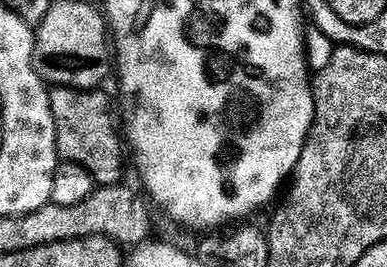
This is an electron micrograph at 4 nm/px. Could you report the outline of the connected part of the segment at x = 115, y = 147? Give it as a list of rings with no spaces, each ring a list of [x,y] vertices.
[[[58,88],[50,92],[50,108],[54,111],[54,123],[58,129],[58,155],[63,161],[76,164],[91,173],[102,186],[118,186],[123,183],[122,171],[128,164],[128,156],[122,153],[124,136],[114,125],[114,108],[102,92],[81,92],[78,88]]]

